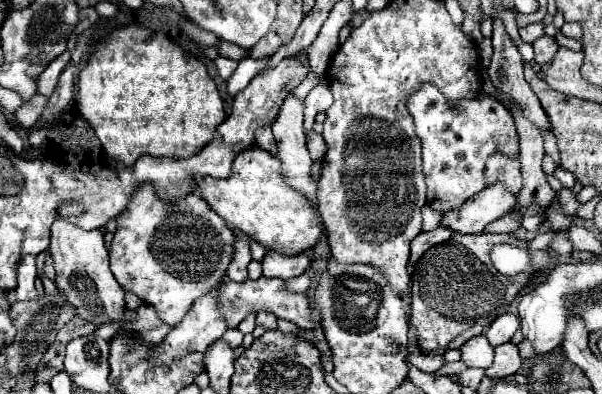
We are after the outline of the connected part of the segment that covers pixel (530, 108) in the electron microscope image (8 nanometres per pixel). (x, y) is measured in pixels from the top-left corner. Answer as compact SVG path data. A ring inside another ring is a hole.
M497 16L492 17L492 26L493 57L487 65L487 73L493 85L499 85L499 89L511 93L511 97L515 97L515 101L523 105L527 117L531 117L531 123L535 127L549 129L547 115L543 113L539 99L535 97L535 93L531 93L531 87L523 77L523 59L515 41L507 35L503 21Z

